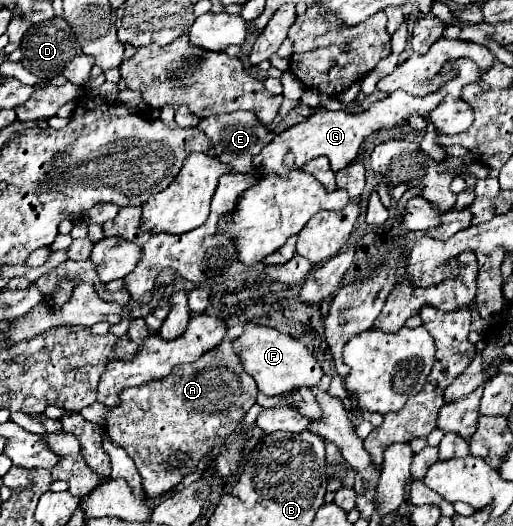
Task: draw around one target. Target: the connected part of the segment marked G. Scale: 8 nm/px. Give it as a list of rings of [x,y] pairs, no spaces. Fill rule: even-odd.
[[[460,59],[460,61],[450,61],[448,65],[444,65],[444,73],[452,75],[450,81],[446,81],[436,93],[428,93],[426,97],[412,97],[404,91],[394,91],[390,93],[386,99],[374,101],[366,111],[362,113],[344,113],[344,111],[318,111],[314,115],[310,115],[306,121],[292,125],[290,129],[286,129],[284,133],[276,135],[274,141],[254,159],[254,165],[262,165],[264,173],[276,173],[276,175],[286,175],[290,169],[282,165],[284,155],[288,151],[294,151],[294,169],[302,167],[306,161],[314,159],[314,157],[328,157],[332,171],[340,171],[344,169],[358,153],[362,141],[366,137],[370,137],[374,131],[388,131],[388,129],[400,129],[408,125],[408,119],[416,113],[420,117],[428,117],[430,111],[440,105],[440,101],[444,97],[456,97],[460,99],[460,93],[464,89],[464,85],[470,85],[472,81],[480,81],[480,69],[476,69],[474,61]]]

